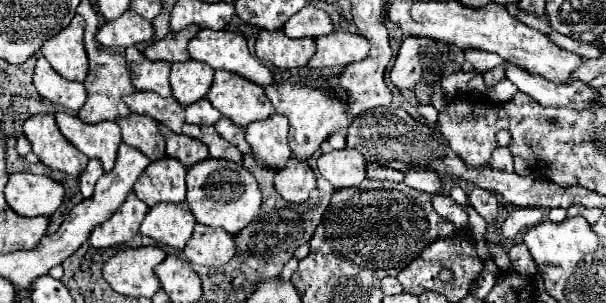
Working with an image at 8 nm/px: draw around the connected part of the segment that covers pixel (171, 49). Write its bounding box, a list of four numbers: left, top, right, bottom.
[144,25,200,61]

